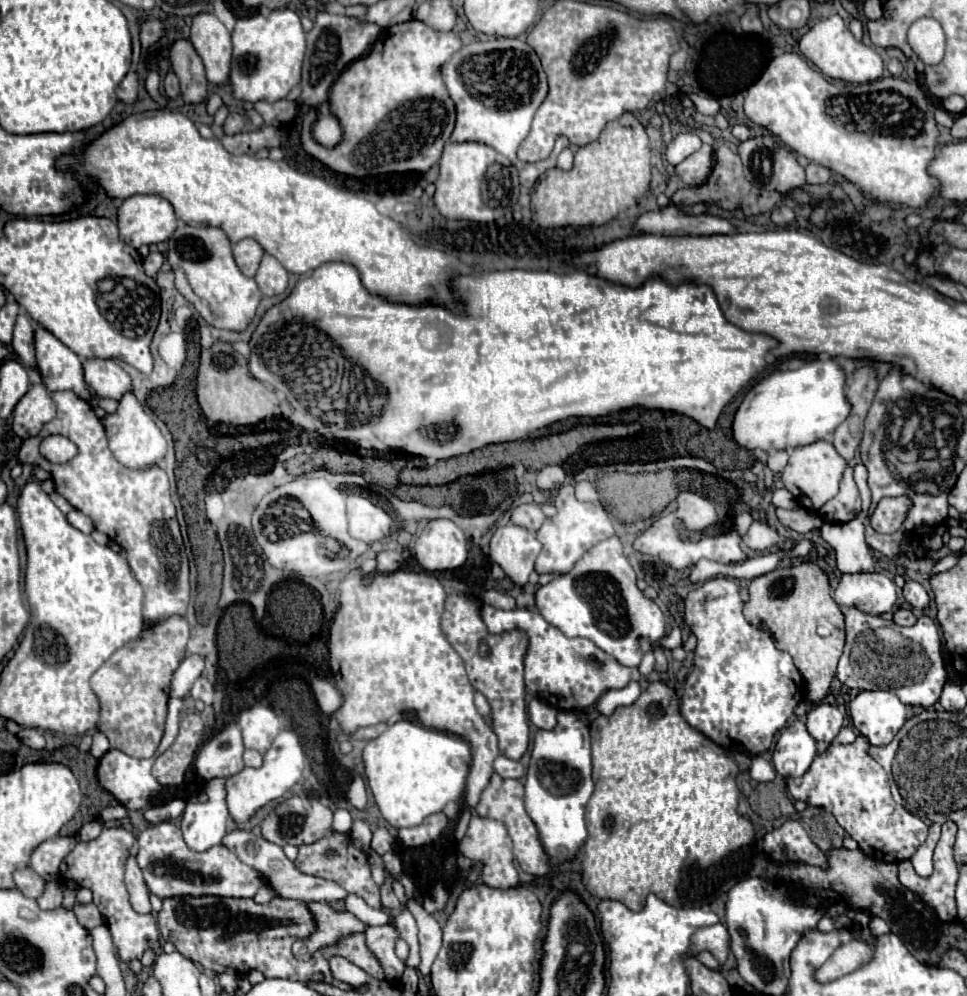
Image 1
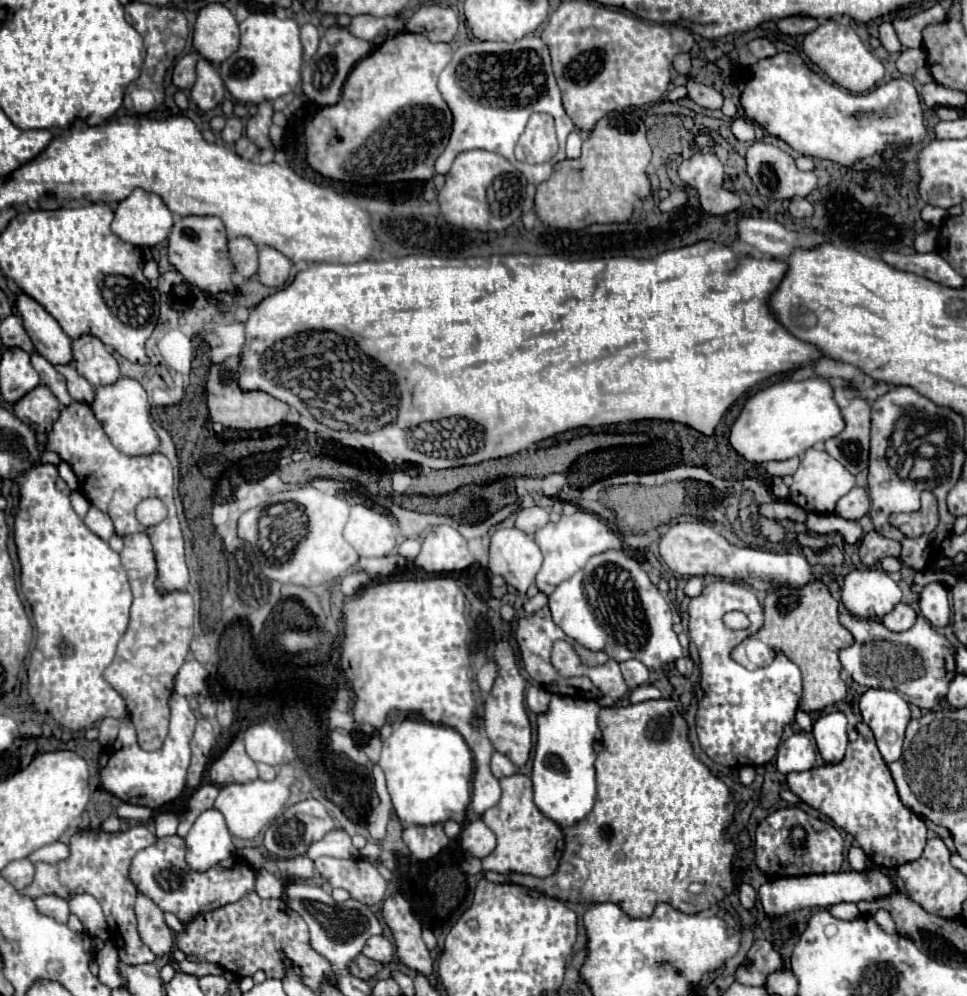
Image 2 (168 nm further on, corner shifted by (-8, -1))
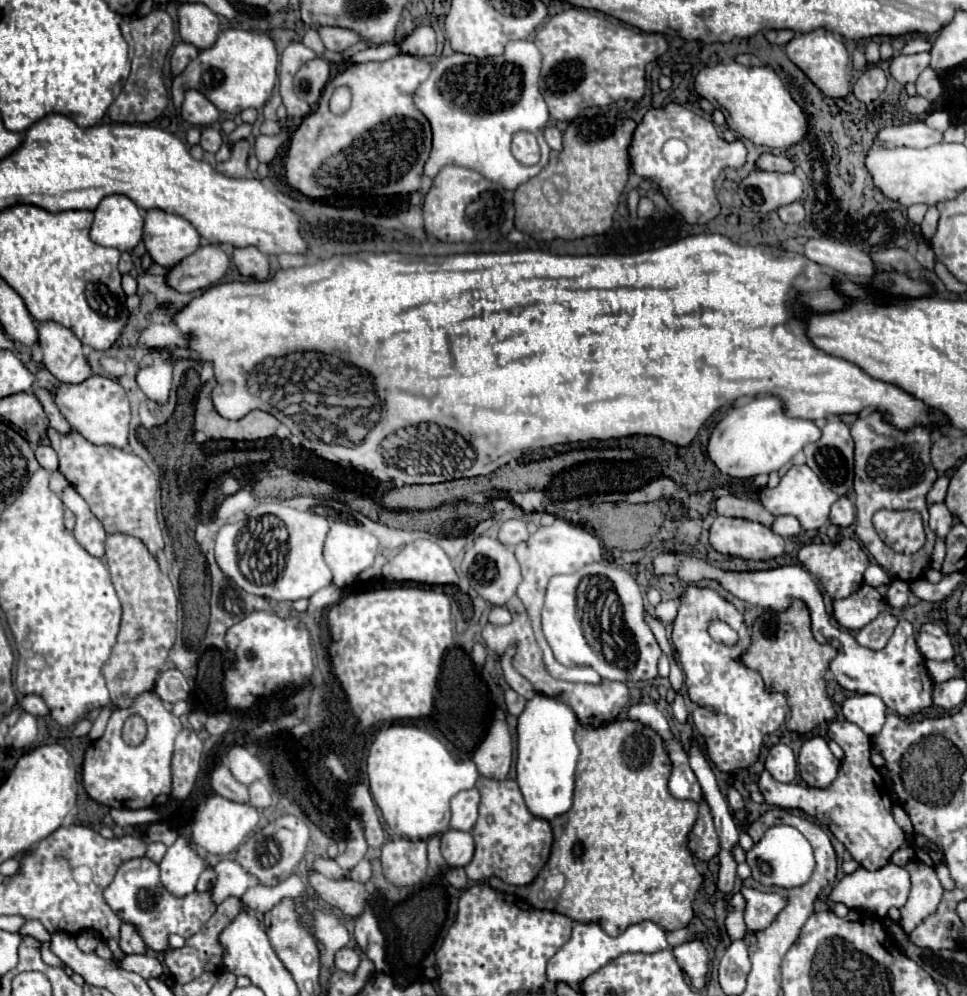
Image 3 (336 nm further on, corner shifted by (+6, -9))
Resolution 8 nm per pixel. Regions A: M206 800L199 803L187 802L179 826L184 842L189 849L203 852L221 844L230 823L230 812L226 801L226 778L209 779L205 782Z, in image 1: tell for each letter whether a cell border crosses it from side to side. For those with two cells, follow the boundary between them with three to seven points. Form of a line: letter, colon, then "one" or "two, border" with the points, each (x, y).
A: one

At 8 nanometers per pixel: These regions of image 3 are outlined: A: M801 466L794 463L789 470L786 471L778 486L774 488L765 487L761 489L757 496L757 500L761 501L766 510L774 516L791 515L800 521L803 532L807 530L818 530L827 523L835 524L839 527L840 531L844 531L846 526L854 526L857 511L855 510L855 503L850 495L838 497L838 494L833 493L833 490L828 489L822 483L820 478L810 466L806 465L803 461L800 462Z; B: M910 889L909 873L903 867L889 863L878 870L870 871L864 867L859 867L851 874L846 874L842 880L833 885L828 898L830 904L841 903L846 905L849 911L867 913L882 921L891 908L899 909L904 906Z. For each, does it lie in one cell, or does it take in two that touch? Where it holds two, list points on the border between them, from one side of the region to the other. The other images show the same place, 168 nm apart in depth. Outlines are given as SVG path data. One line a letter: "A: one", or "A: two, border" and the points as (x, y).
A: two, border (839, 497), (830, 506), (828, 512), (829, 522)
B: one

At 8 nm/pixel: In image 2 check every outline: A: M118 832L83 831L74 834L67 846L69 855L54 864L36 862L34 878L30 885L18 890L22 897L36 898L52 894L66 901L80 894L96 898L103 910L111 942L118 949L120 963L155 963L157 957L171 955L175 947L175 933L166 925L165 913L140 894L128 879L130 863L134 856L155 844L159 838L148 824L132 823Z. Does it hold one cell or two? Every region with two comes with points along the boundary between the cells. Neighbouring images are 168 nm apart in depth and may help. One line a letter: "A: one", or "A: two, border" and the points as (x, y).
A: two, border (139, 893), (135, 897), (133, 908), (137, 934), (141, 941), (157, 956)

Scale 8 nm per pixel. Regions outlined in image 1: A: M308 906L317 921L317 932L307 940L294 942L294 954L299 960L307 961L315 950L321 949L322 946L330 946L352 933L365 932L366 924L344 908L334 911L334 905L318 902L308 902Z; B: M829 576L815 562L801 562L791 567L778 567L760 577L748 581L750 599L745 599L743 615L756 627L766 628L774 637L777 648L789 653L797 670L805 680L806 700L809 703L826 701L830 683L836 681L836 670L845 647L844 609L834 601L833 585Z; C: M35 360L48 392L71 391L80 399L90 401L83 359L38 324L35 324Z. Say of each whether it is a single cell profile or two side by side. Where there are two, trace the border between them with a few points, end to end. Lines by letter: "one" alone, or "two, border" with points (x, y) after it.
A: one
B: one
C: one

